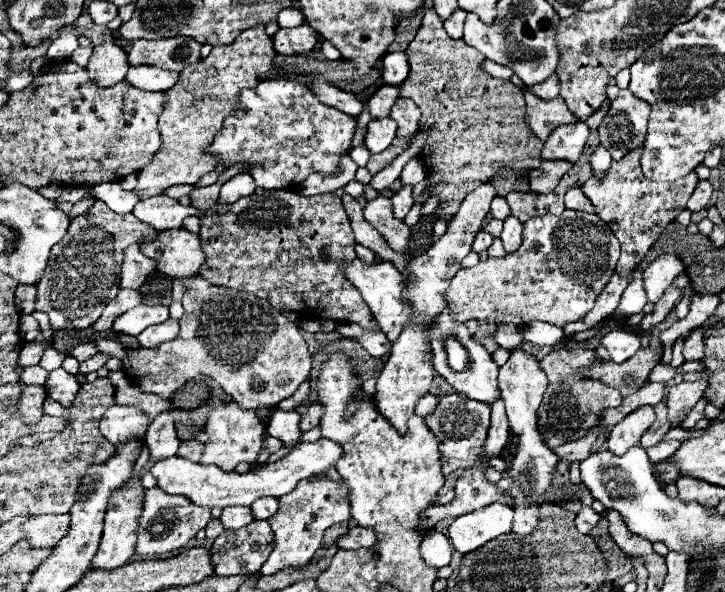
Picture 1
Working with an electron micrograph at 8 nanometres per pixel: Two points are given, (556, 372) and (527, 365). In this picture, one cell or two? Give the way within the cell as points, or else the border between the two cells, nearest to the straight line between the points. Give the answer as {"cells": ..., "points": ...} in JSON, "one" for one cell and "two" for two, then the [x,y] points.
{"cells":"two","points":[[540,362],[540,367],[547,376],[548,386],[538,409],[538,429],[545,444],[550,449],[553,449]]}

